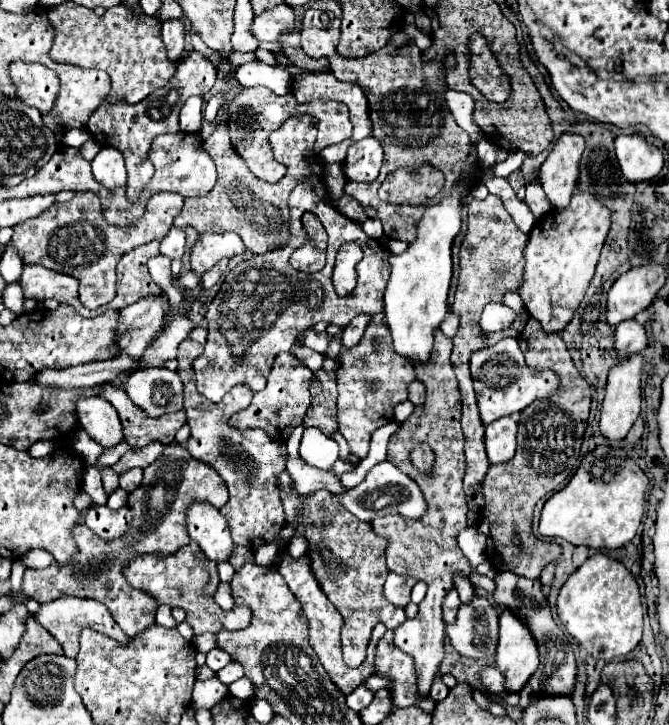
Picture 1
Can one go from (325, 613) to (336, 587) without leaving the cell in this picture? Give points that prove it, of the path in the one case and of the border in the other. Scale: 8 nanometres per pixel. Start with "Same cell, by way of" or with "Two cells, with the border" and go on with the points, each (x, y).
Two cells, with the border (308, 552), (312, 556), (312, 570), (315, 577), (319, 580), (329, 601), (343, 616), (344, 627), (341, 630), (340, 638), (342, 656), (347, 664)

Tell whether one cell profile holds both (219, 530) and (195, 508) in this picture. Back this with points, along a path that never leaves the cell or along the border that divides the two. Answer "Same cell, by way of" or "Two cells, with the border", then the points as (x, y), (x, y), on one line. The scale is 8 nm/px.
Same cell, by way of (204, 523)

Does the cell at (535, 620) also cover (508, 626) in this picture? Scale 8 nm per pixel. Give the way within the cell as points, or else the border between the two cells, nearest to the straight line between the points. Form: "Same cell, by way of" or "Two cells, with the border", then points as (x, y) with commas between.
Two cells, with the border (501, 611), (512, 612), (516, 618), (519, 618), (527, 626), (528, 632), (531, 632), (533, 639), (536, 641), (540, 665), (531, 677)

